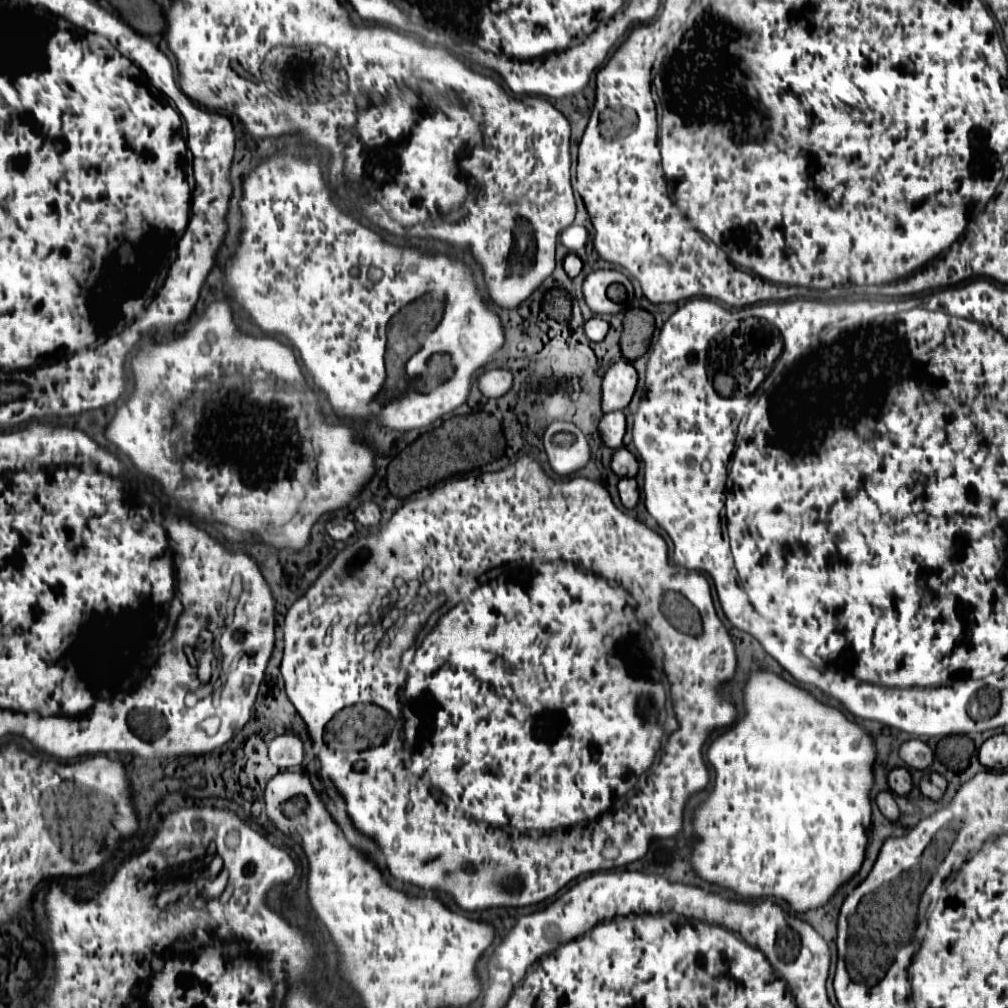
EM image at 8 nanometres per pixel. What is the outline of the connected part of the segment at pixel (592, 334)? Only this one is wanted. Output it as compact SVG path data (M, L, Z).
M593 317L585 323L585 335L591 341L603 341L603 337L607 335L607 329L609 329L609 323L599 319L599 317Z

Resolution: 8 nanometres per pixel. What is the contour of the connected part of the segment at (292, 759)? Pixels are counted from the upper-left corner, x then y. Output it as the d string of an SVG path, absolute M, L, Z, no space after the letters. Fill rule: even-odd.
M291 733L279 735L269 743L269 759L281 771L297 767L303 761L303 743Z

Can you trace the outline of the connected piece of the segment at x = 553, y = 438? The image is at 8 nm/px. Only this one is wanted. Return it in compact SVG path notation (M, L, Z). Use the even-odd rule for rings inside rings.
M555 421L547 427L543 437L549 465L557 475L569 475L583 469L591 457L589 443L573 423Z

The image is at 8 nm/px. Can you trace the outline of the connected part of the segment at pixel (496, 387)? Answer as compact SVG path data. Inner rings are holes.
M491 369L479 377L479 389L485 397L503 397L513 387L513 373L509 369Z

